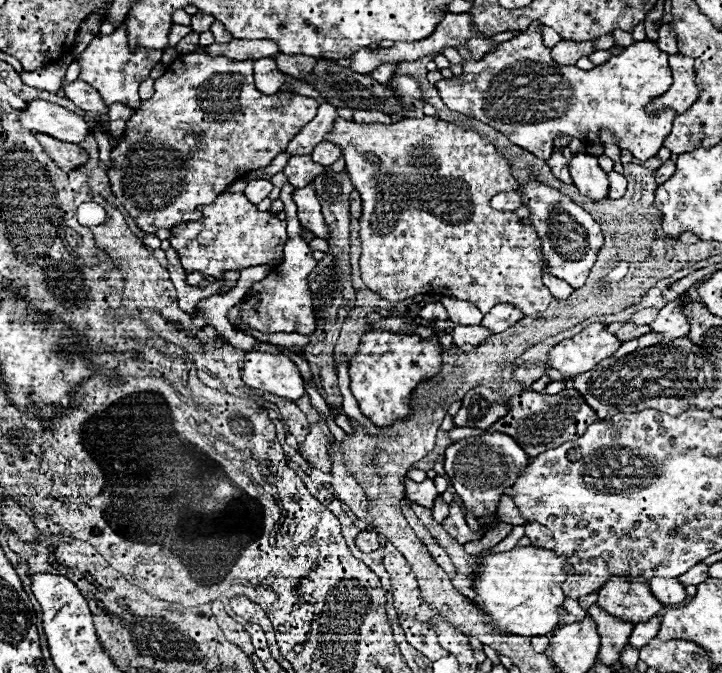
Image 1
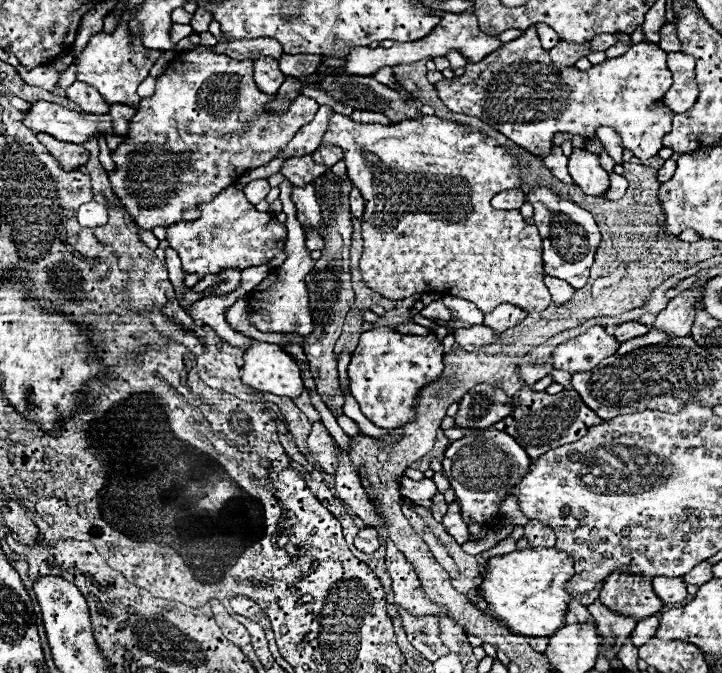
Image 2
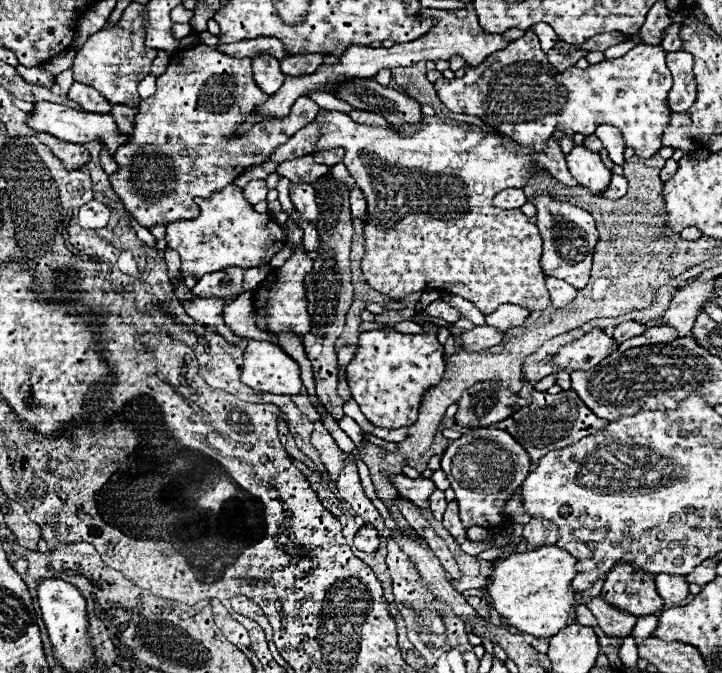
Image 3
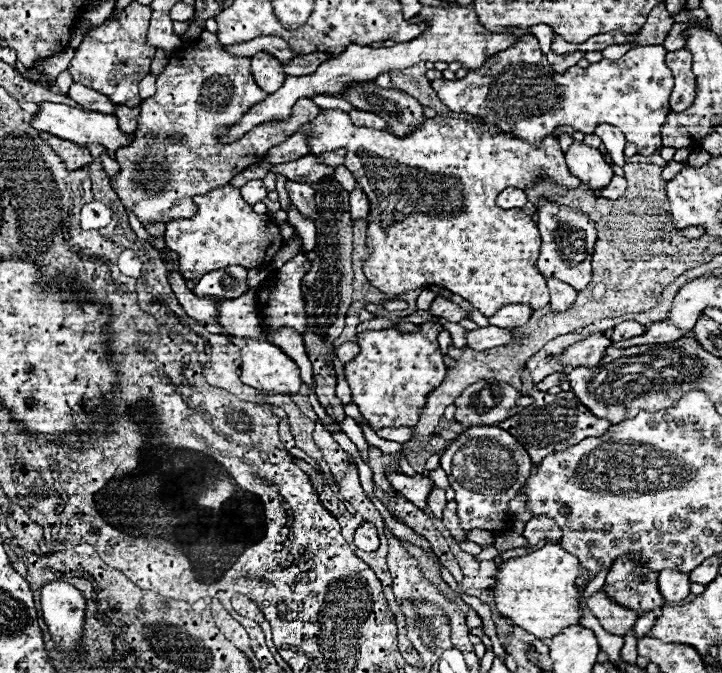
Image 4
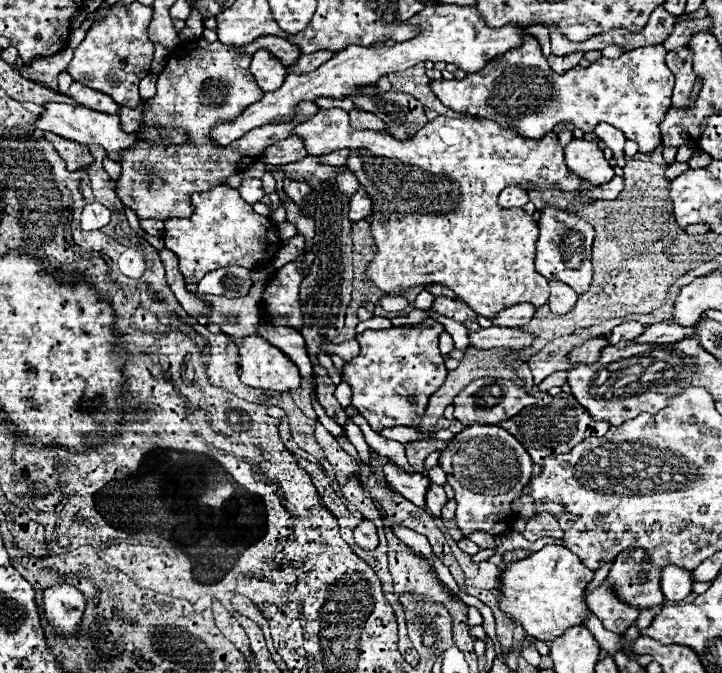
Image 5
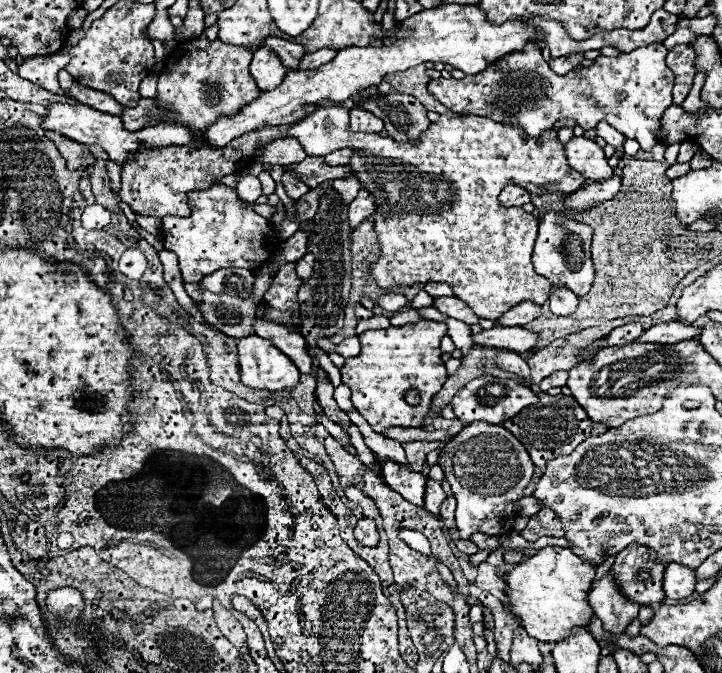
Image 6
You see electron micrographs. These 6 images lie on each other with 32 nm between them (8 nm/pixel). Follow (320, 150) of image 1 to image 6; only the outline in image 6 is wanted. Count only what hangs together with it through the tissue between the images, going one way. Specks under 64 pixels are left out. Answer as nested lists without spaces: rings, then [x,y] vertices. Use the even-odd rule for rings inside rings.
[[[342,148],[342,150],[336,150],[328,156],[324,156],[324,162],[328,162],[328,166],[346,166],[350,162],[350,156],[352,156],[352,150]]]

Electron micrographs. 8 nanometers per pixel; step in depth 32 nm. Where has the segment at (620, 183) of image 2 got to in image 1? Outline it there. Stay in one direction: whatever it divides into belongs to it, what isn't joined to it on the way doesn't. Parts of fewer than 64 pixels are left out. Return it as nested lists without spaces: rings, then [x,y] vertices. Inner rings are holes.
[[[610,172],[608,178],[610,178],[610,194],[608,194],[608,198],[610,200],[622,198],[624,192],[626,192],[626,178],[622,174],[616,174],[616,172]]]

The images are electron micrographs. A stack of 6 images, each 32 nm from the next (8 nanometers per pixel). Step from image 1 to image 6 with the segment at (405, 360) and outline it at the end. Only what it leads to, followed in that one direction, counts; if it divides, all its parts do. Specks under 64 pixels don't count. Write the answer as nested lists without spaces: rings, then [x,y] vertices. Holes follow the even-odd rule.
[[[420,320],[400,328],[390,326],[386,330],[366,330],[360,334],[360,356],[348,358],[340,372],[342,382],[352,390],[354,408],[368,420],[374,432],[384,432],[394,426],[422,426],[432,396],[440,390],[448,376],[440,358],[440,338],[444,334],[446,324],[434,320]],[[410,390],[420,394],[420,402],[416,406],[406,402],[406,392]]]

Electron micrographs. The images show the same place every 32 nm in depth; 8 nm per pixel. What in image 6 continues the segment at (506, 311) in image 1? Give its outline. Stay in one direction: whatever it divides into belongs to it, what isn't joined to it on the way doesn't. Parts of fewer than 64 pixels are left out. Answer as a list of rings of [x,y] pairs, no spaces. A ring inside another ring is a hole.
[[[522,302],[518,306],[512,306],[512,310],[504,312],[494,324],[498,324],[498,326],[526,326],[528,322],[538,318],[540,312],[542,312],[542,308],[538,304]]]

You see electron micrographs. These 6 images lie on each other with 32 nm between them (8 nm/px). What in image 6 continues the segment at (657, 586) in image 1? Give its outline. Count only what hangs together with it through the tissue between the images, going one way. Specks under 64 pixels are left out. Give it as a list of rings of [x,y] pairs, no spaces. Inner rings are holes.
[[[676,562],[666,566],[666,570],[664,570],[666,598],[682,600],[682,598],[686,598],[686,596],[690,596],[694,592],[694,584],[696,584],[696,576],[694,576],[692,568],[680,566]]]

